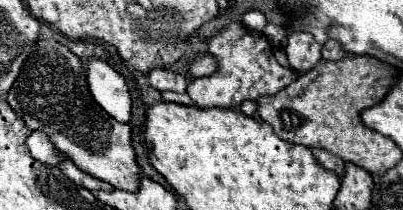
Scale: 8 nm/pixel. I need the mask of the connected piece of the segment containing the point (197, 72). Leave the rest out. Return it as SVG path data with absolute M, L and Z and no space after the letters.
M205 54L205 56L201 56L201 58L195 58L191 64L189 64L189 74L193 76L193 78L199 78L199 76L209 76L211 72L215 72L215 66L217 62L215 62L215 56L213 54Z

